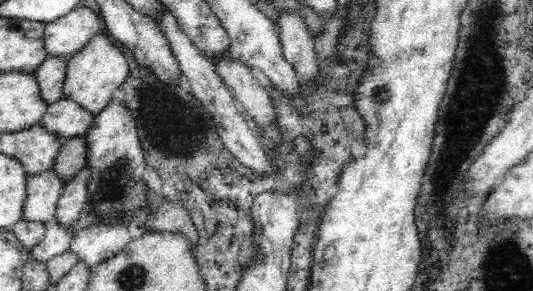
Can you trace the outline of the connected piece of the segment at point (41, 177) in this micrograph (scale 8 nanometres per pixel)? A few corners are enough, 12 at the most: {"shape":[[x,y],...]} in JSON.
{"shape":[[51,167],[29,176],[23,220],[48,223],[66,182]]}

